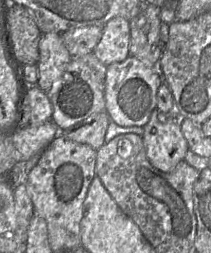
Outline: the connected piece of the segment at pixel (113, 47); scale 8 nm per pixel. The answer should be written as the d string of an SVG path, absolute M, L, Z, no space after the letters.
M114 17L103 26L101 38L92 53L101 63L109 66L130 56L129 45L129 20Z

